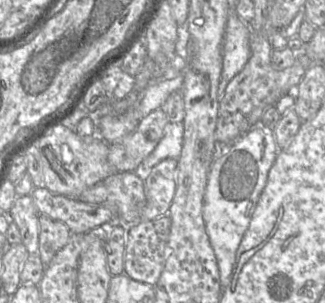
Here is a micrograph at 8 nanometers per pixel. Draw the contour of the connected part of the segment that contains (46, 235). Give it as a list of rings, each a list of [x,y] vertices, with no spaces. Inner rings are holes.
[[[39,214],[39,256],[45,266],[67,244],[70,236],[71,231],[65,223]]]

